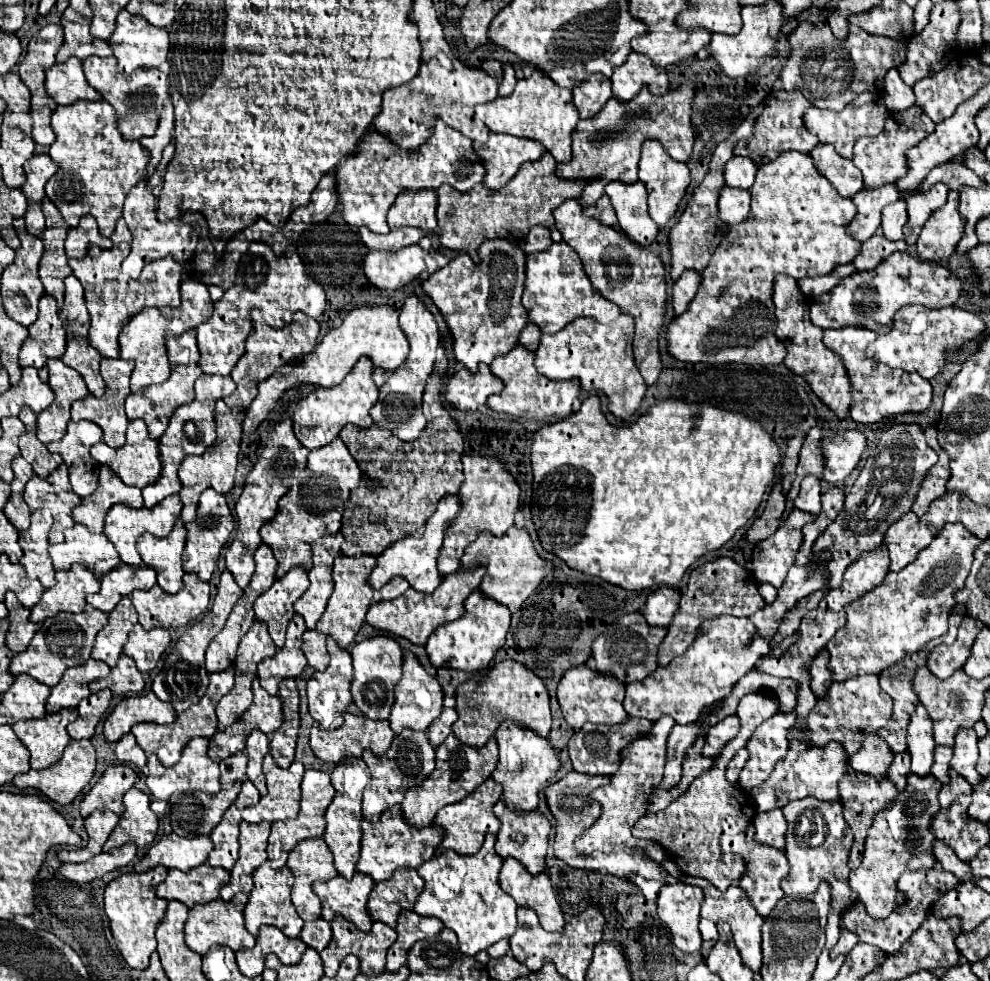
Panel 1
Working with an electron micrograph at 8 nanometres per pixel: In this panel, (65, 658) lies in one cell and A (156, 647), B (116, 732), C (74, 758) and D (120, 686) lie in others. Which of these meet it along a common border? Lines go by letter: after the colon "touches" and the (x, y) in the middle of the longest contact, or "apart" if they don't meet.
A: apart
B: apart
C: apart
D: apart

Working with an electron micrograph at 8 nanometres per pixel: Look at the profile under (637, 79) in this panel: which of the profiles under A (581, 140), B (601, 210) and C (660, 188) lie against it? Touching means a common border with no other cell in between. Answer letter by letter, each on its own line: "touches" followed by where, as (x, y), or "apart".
A: touches (640, 91)
B: apart
C: apart

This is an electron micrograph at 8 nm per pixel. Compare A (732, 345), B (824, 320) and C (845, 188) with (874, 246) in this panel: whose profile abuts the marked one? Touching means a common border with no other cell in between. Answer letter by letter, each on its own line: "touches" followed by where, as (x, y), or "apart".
A: touches (858, 252)
B: touches (881, 261)
C: apart

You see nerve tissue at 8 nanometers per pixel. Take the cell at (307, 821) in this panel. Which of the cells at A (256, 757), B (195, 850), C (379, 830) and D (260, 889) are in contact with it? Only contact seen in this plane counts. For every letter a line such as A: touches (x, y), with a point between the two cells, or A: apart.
A: apart
B: apart
C: apart
D: touches (272, 864)

